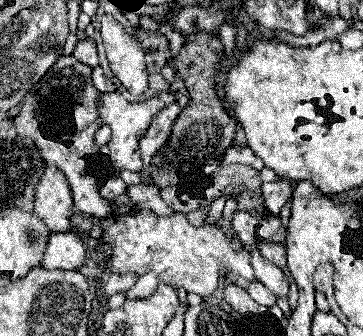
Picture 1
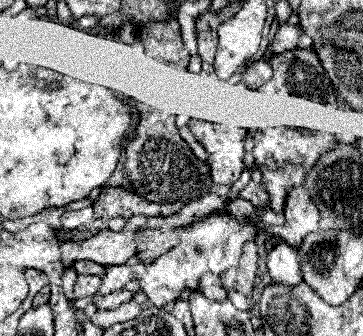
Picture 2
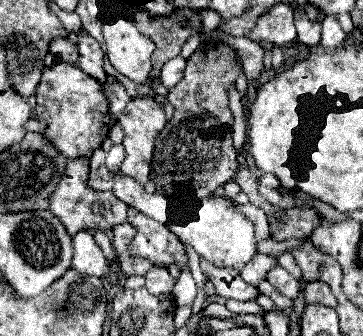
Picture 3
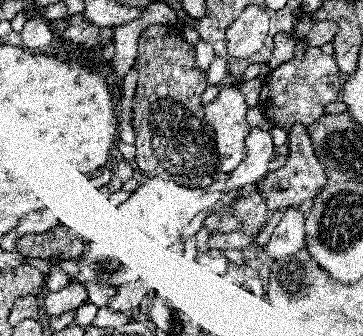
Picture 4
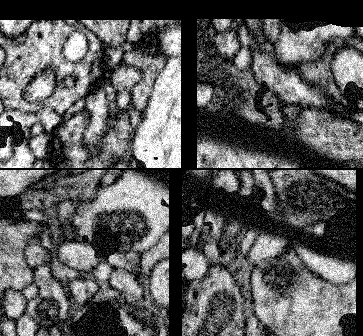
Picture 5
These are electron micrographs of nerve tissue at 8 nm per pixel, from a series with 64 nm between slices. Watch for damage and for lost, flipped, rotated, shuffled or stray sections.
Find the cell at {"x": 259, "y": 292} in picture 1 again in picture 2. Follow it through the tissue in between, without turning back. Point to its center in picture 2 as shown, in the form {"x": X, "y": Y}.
{"x": 105, "y": 302}

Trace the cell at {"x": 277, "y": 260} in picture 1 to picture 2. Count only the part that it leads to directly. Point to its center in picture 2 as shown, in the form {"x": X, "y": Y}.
{"x": 87, "y": 267}

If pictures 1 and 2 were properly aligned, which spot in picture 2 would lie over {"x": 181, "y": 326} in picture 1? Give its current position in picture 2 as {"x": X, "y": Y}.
{"x": 186, "y": 333}

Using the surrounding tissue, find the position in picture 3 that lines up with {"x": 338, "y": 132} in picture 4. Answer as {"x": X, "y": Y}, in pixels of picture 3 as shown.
{"x": 43, "y": 155}

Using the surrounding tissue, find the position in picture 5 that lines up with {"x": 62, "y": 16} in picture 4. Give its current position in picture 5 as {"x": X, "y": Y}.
{"x": 228, "y": 68}

